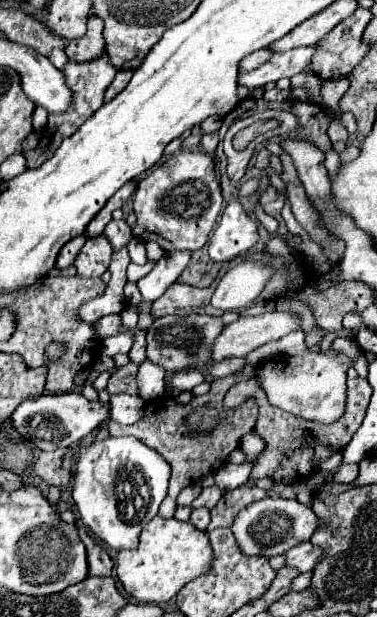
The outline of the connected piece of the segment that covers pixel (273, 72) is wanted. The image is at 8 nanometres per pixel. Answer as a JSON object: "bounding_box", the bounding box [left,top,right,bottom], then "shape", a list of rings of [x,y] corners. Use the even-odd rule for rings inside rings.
{"bounding_box":[238,46,314,90],"shape":[[[314,46],[272,54],[270,60],[266,64],[262,64],[260,68],[256,68],[254,72],[238,76],[238,84],[246,86],[248,90],[254,90],[258,86],[266,86],[268,82],[276,82],[284,76],[292,78],[294,74],[302,72],[310,64],[312,54],[314,54]]]}

